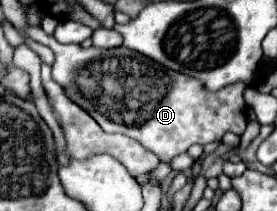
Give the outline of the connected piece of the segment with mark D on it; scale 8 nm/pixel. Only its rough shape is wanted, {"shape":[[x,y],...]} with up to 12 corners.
{"shape":[[63,45],[53,79],[103,131],[171,161],[245,131],[245,83],[123,45]]}

